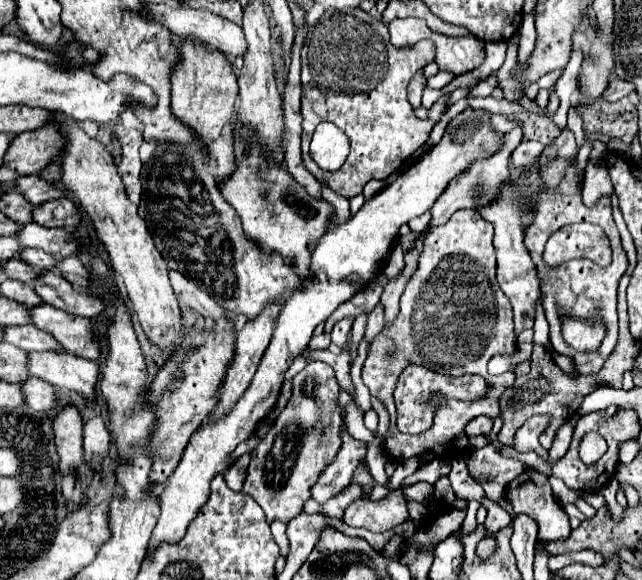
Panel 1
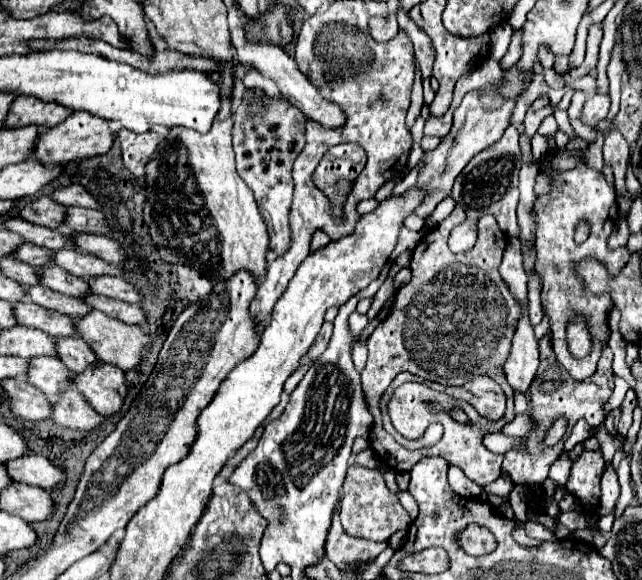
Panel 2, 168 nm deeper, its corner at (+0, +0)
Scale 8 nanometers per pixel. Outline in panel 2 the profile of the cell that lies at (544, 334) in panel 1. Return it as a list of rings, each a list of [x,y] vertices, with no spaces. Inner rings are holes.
[[[509,126],[499,142],[479,152],[465,170],[455,178],[455,186],[451,190],[451,198],[457,202],[457,206],[467,210],[479,210],[481,214],[493,214],[499,228],[509,236],[517,238],[521,242],[523,250],[523,268],[527,276],[535,272],[535,248],[525,242],[519,234],[517,224],[517,202],[519,202],[519,188],[517,188],[517,176],[521,168],[521,150],[519,150],[519,132],[515,126]]]

